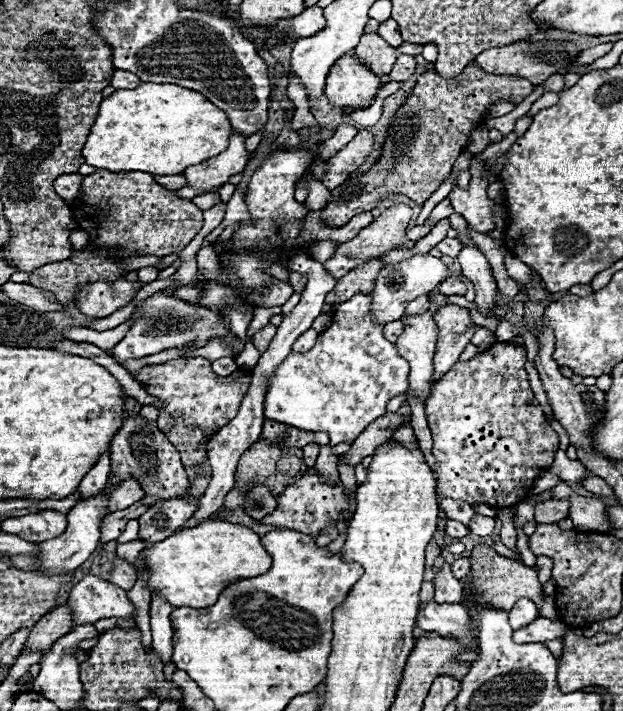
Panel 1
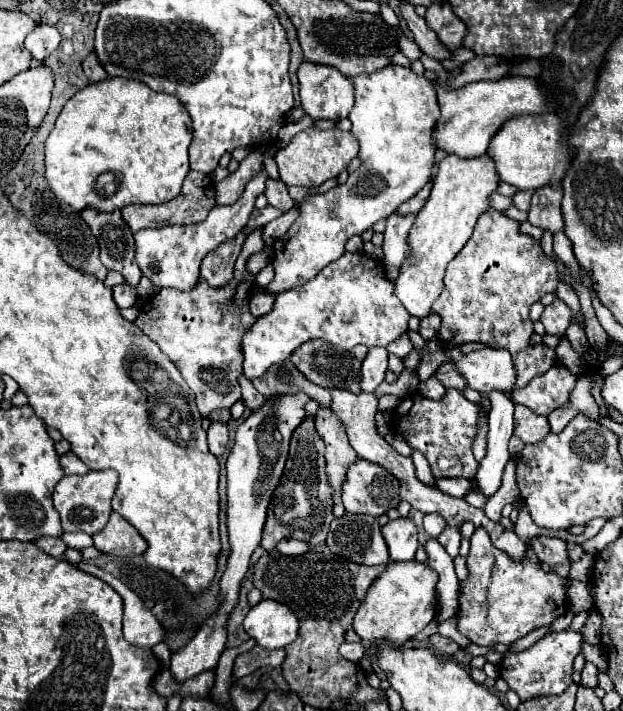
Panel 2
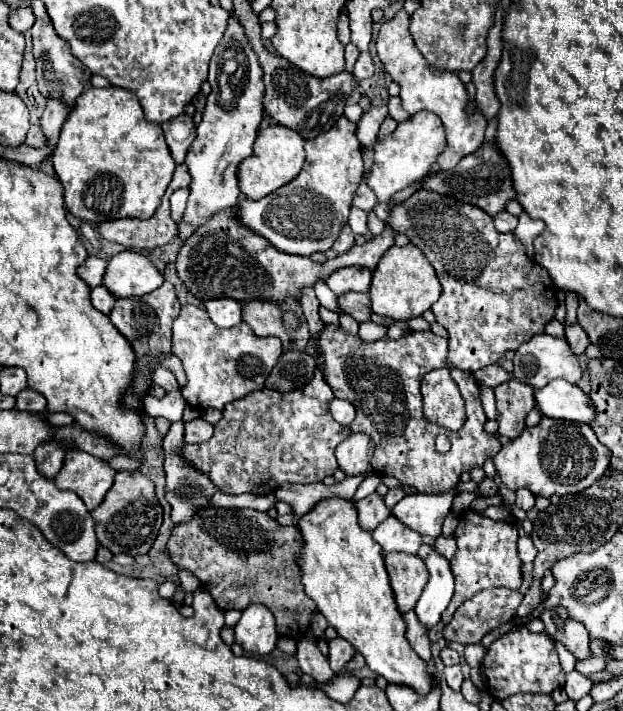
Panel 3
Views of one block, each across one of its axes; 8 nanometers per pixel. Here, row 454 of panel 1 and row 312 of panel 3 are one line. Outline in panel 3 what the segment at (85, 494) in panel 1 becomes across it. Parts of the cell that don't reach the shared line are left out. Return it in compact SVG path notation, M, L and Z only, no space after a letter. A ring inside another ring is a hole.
M98 286L92 290L92 306L102 314L110 314L110 308L114 306L114 296L104 286Z

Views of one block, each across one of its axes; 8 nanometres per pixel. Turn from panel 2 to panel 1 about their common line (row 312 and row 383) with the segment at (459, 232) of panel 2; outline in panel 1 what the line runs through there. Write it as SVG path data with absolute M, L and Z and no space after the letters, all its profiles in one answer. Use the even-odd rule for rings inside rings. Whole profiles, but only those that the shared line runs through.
M424 312L418 316L402 316L404 324L402 336L396 340L398 352L410 364L410 388L424 402L430 396L430 378L434 374L432 356L438 340L438 326L434 324L434 314Z

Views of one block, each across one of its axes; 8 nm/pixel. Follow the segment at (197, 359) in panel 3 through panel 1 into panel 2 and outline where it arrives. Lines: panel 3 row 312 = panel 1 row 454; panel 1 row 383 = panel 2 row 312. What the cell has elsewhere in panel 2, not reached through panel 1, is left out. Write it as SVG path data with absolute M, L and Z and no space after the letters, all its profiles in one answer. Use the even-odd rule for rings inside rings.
M256 228L244 242L244 248L236 260L234 280L228 288L210 288L204 280L196 284L190 292L174 292L170 288L162 288L154 298L150 298L134 324L148 334L160 350L174 362L180 370L184 382L196 394L196 404L202 416L208 416L212 410L230 408L240 398L238 376L242 372L242 334L254 322L254 316L248 310L250 290L254 286L254 278L244 272L246 258L264 248L262 228Z

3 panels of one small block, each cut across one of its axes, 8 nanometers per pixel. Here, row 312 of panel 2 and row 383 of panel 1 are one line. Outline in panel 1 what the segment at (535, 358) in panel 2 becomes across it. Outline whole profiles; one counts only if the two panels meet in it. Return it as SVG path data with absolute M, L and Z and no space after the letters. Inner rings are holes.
M508 342L496 344L488 354L476 354L468 362L456 362L432 386L430 400L426 400L426 418L434 436L434 456L438 460L438 492L446 498L484 502L492 508L506 508L524 500L532 490L534 480L546 472L558 450L558 434L550 428L548 418L542 418L542 406L534 398L524 370L526 350Z

